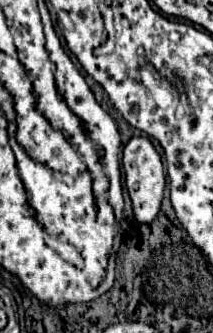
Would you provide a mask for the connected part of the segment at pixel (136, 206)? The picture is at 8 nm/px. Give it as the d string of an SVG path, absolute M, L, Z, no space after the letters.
M139 136L131 138L123 150L123 170L125 170L125 184L129 190L129 196L133 200L133 210L135 210L135 220L141 224L149 224L155 220L161 200L165 194L165 172L163 172L163 162L155 146L151 144L149 138Z

